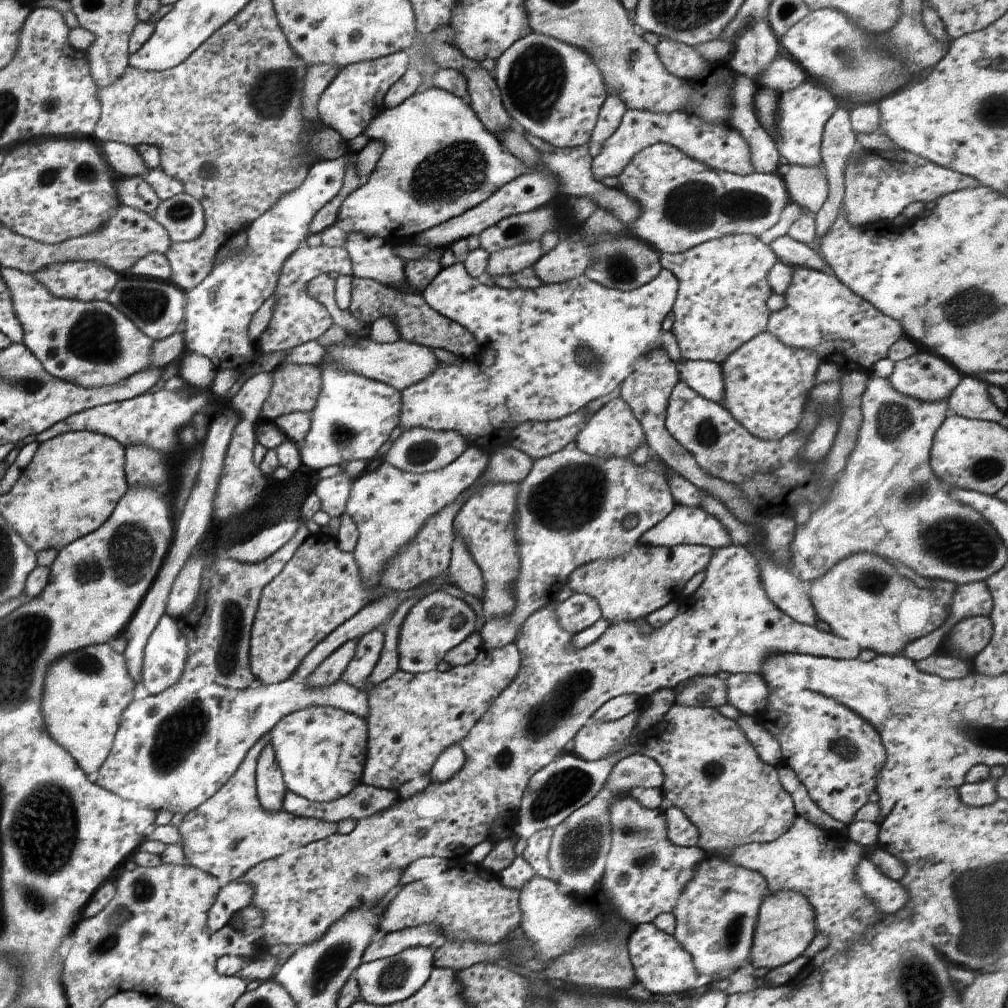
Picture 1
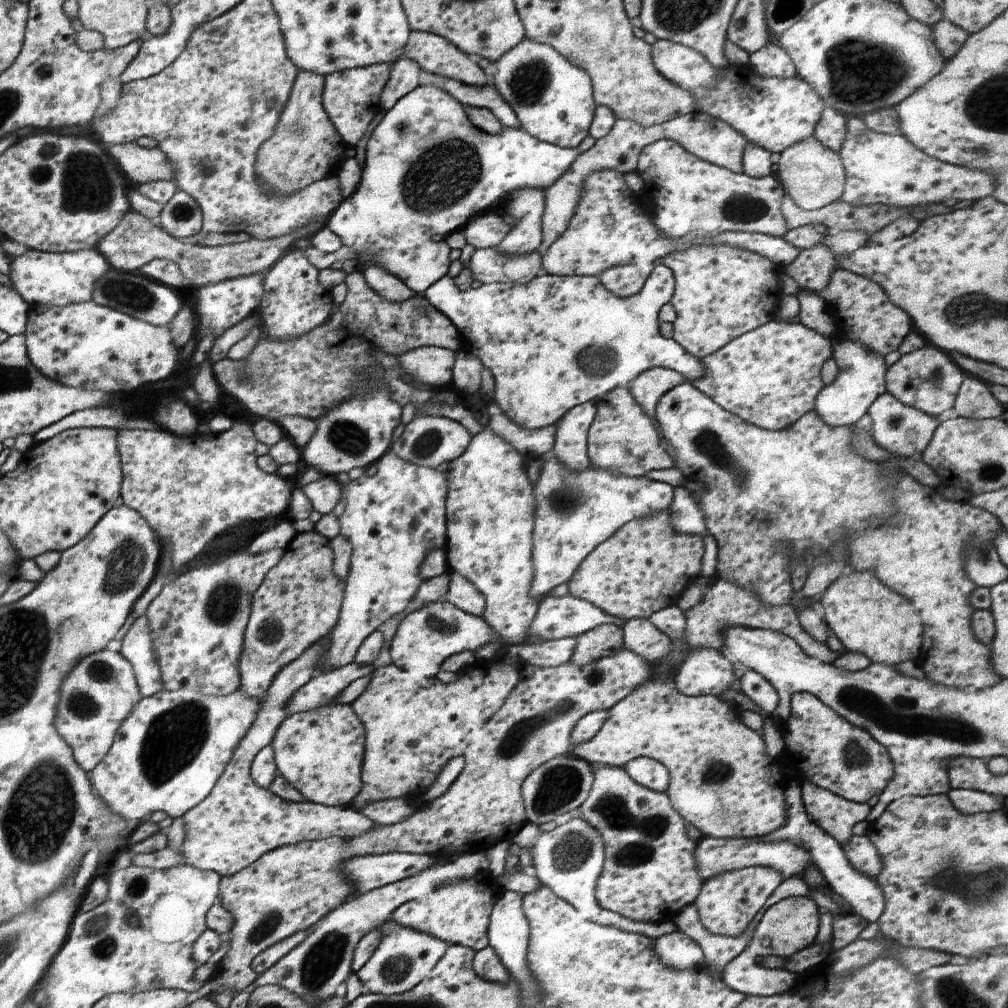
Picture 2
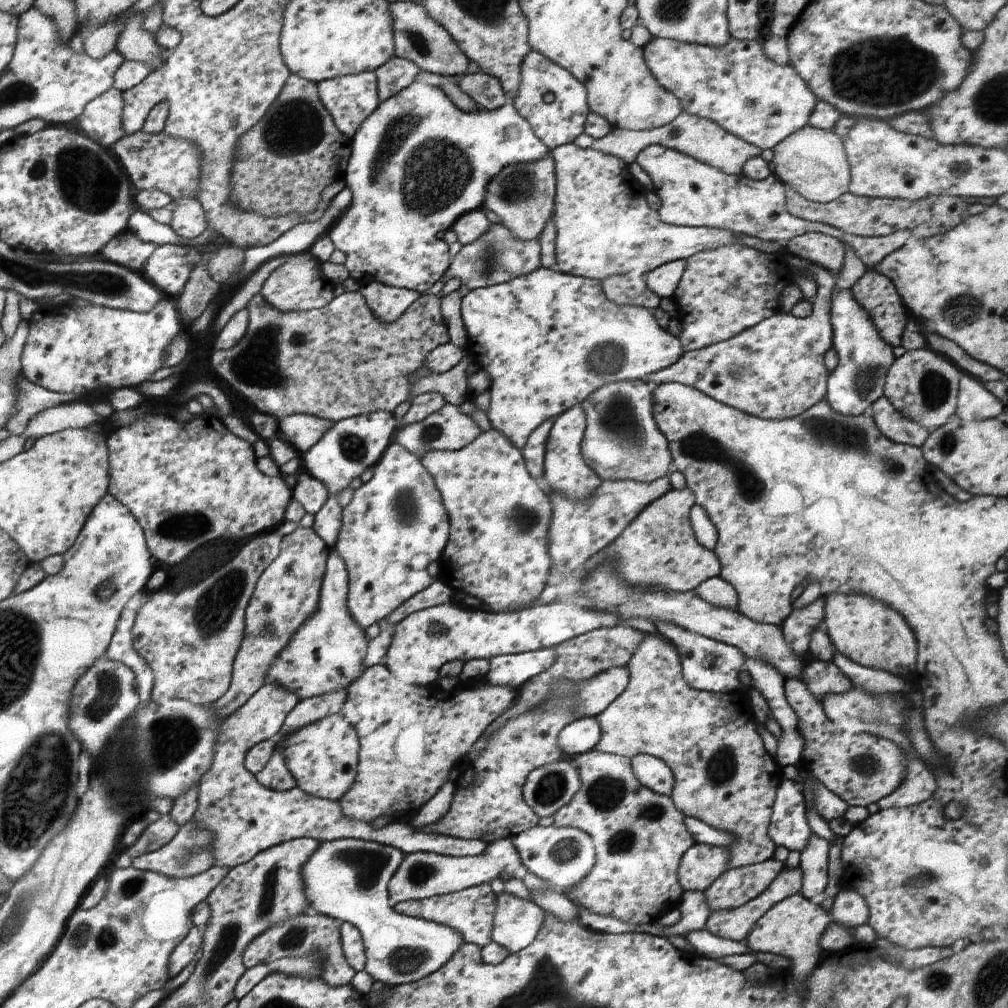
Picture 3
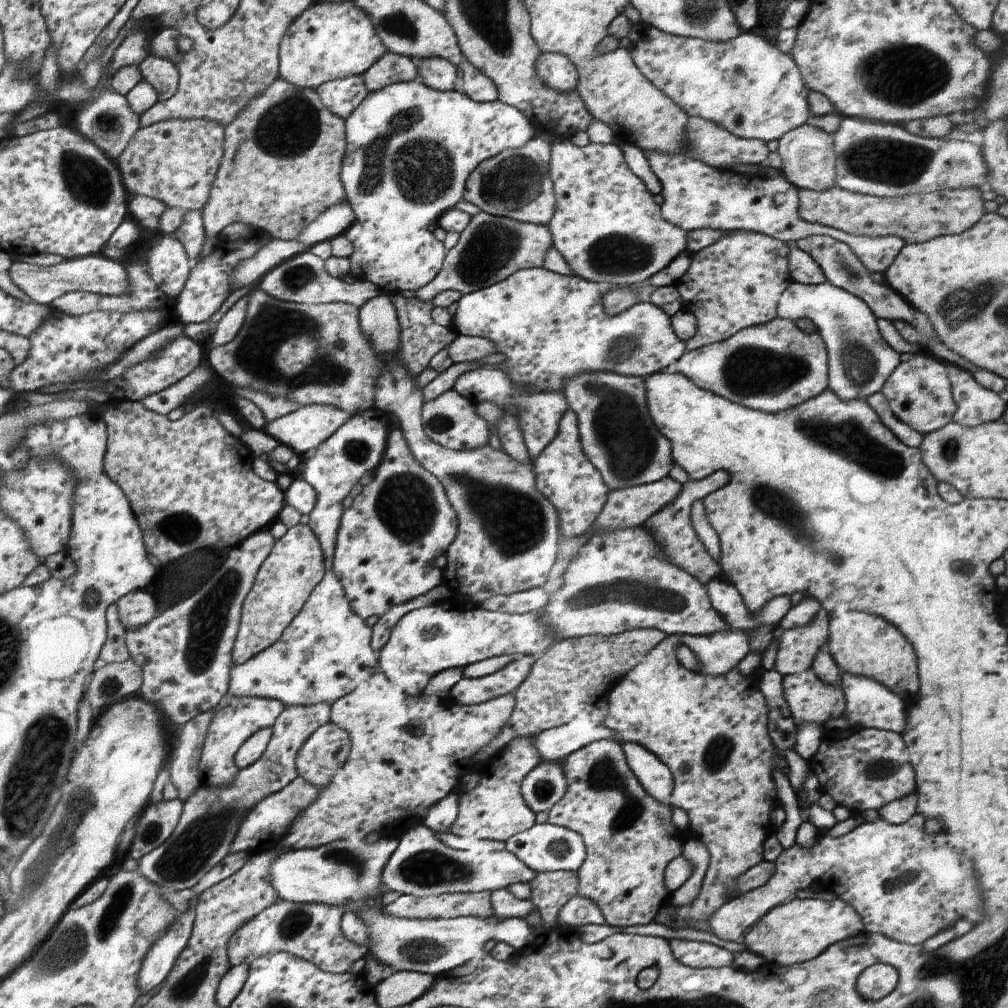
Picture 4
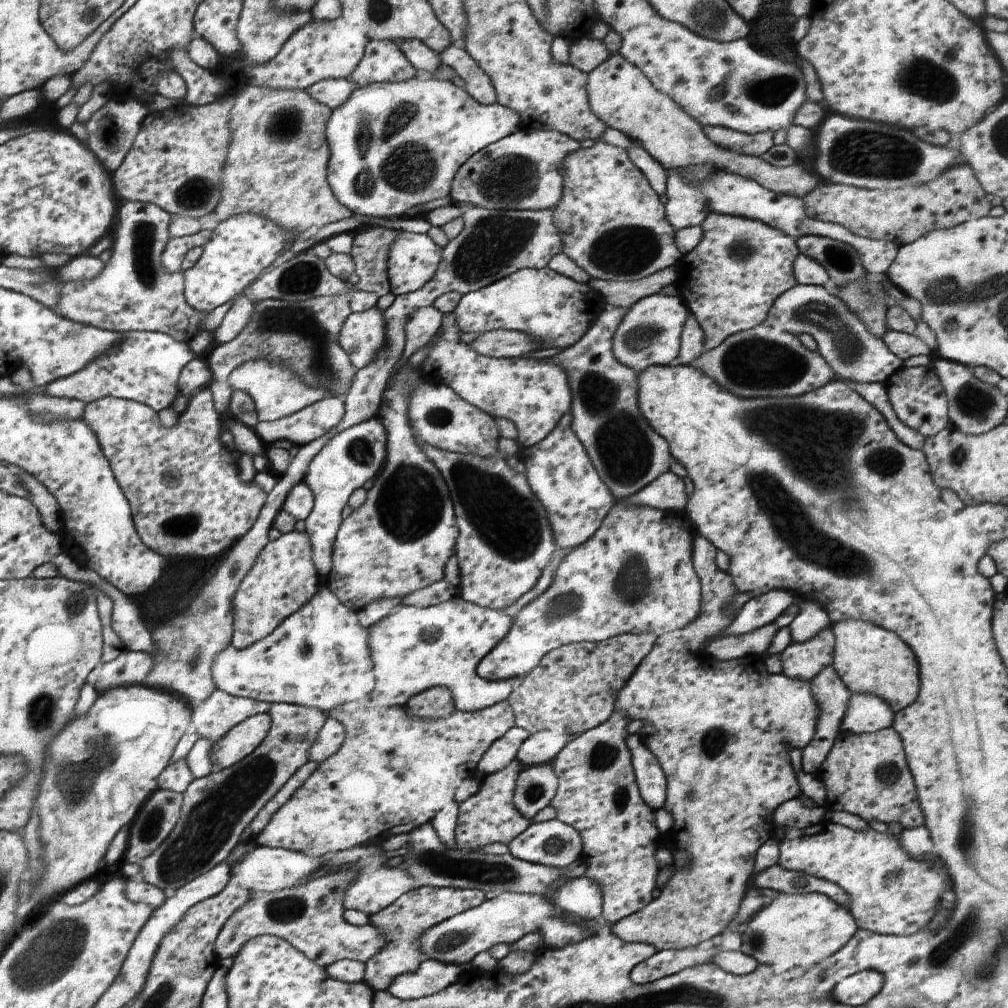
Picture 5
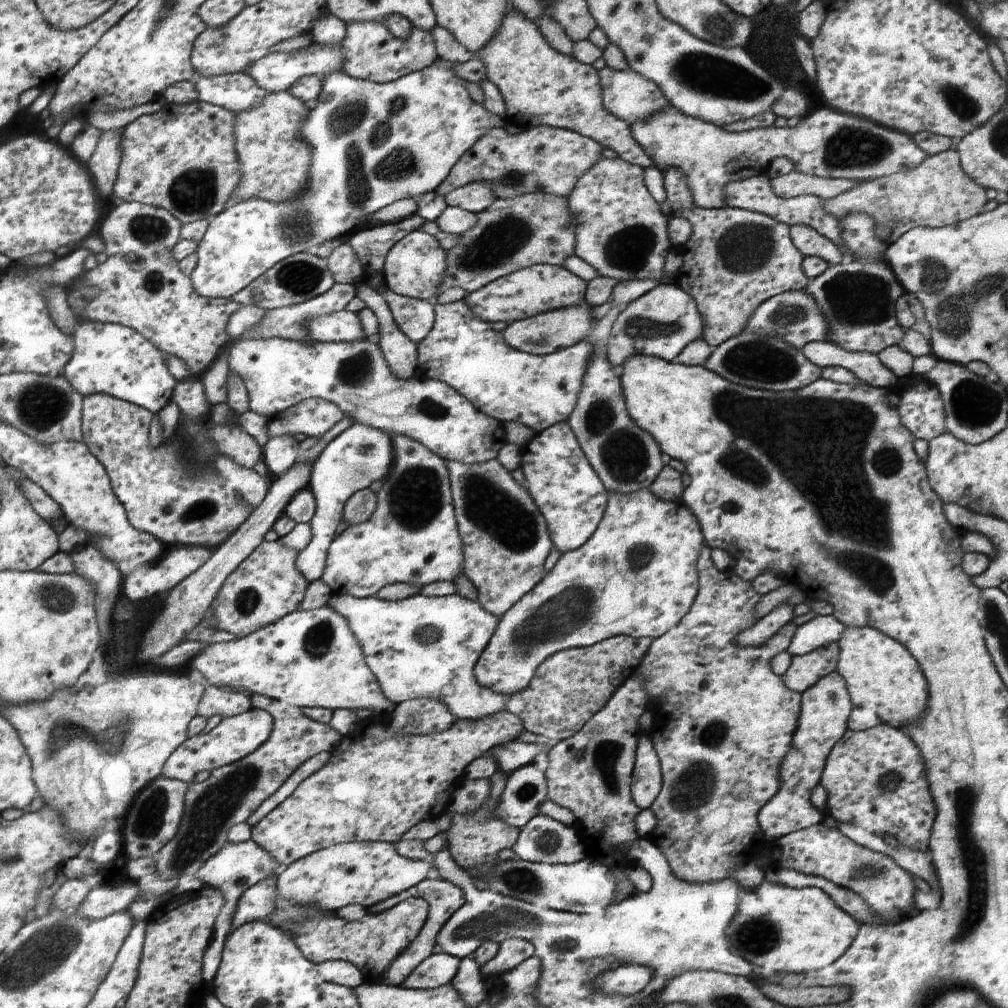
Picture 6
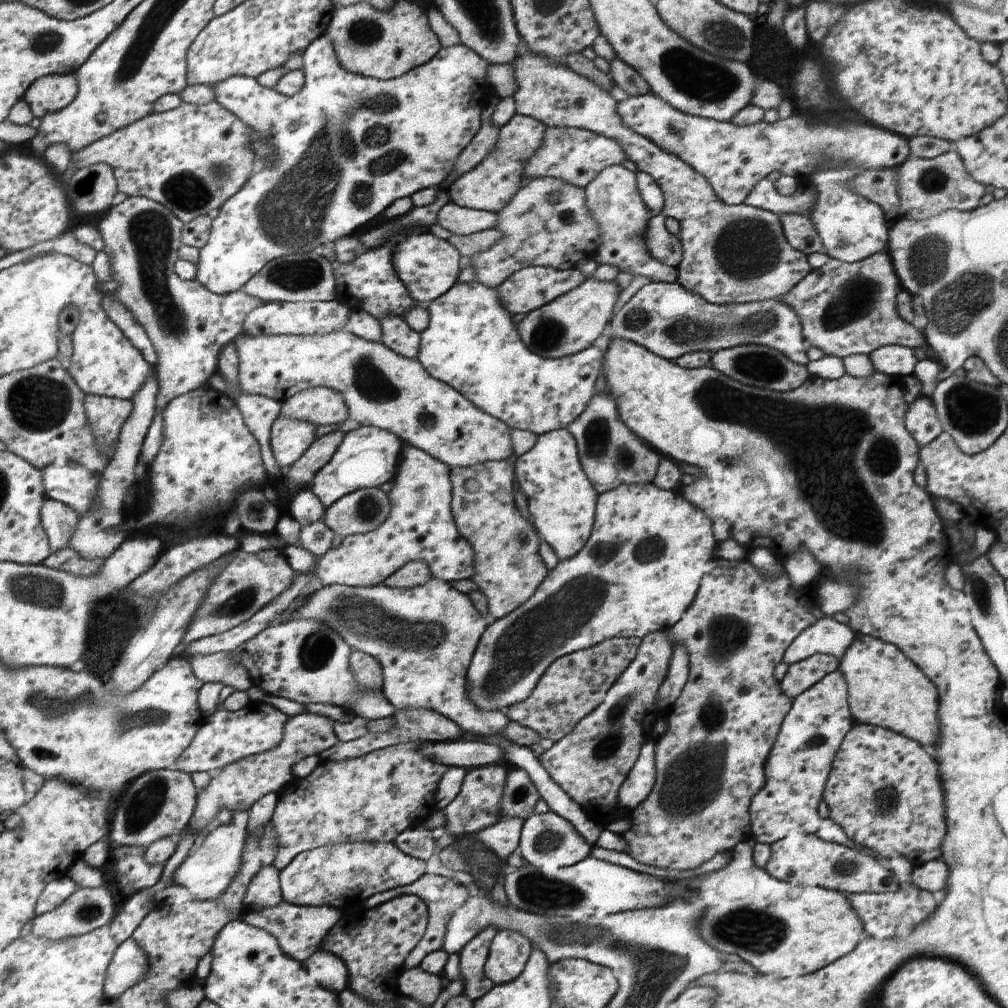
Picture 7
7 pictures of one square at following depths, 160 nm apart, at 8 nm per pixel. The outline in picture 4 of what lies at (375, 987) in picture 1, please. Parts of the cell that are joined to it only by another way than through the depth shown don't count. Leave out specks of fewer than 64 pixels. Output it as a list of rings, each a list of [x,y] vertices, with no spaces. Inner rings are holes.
[[[382,836],[378,842],[375,844],[366,844],[364,840],[358,839],[350,839],[350,840],[339,840],[338,842],[332,844],[325,844],[322,848],[314,848],[312,849],[296,849],[284,851],[272,864],[271,864],[271,885],[275,888],[277,896],[285,901],[292,901],[295,903],[326,903],[329,905],[338,905],[341,906],[345,911],[352,911],[355,912],[360,918],[361,921],[364,921],[369,928],[369,938],[368,942],[366,942],[366,946],[368,948],[368,956],[374,957],[378,959],[381,963],[384,963],[387,967],[390,966],[394,969],[394,971],[416,971],[421,973],[428,973],[432,976],[440,976],[443,972],[451,971],[453,968],[457,966],[463,965],[464,963],[468,962],[470,958],[476,956],[479,950],[483,950],[484,944],[488,942],[488,940],[496,940],[497,943],[504,943],[513,946],[516,951],[521,951],[529,942],[534,938],[535,934],[538,933],[528,925],[528,922],[524,917],[510,917],[501,919],[496,915],[492,914],[489,917],[454,917],[451,919],[405,919],[400,917],[391,917],[386,916],[383,913],[383,906],[380,905],[377,898],[379,897],[379,888],[382,887],[381,882],[381,872],[382,869],[385,867],[387,860],[390,858],[390,855],[397,849],[399,844],[398,836]]]

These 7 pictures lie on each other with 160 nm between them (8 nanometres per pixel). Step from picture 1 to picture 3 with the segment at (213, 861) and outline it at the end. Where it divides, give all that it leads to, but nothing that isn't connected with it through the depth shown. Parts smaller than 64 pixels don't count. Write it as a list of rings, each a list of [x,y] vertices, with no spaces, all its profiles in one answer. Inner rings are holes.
[[[278,683],[262,686],[254,695],[217,728],[215,751],[211,767],[203,774],[199,786],[198,808],[192,821],[217,834],[215,864],[238,867],[248,863],[259,852],[297,838],[313,838],[317,841],[333,841],[355,838],[399,848],[404,854],[416,851],[433,852],[453,857],[478,856],[480,846],[472,846],[470,840],[446,836],[440,833],[425,833],[416,830],[408,821],[390,822],[378,830],[372,823],[347,819],[335,801],[316,798],[296,786],[287,791],[267,789],[255,779],[246,767],[247,752],[256,743],[279,735],[286,715],[298,704],[296,693],[291,693]]]

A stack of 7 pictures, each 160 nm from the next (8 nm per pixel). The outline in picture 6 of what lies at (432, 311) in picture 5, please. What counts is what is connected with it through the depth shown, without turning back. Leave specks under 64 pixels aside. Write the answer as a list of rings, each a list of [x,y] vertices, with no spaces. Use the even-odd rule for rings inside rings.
[[[387,288],[377,291],[390,307],[398,328],[416,344],[424,340],[435,321],[434,302],[397,295]]]

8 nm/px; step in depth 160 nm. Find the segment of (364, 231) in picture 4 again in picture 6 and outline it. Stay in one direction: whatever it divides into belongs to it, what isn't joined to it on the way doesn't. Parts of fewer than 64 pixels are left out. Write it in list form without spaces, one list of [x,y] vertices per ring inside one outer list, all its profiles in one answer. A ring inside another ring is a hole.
[[[438,58],[430,66],[419,71],[408,73],[395,81],[387,83],[375,83],[369,80],[362,80],[351,77],[344,71],[330,71],[322,76],[320,94],[316,101],[310,106],[308,114],[303,118],[303,123],[299,126],[299,137],[307,143],[311,151],[311,166],[308,171],[303,189],[293,198],[283,201],[271,201],[262,197],[252,197],[243,201],[238,201],[231,205],[226,211],[222,211],[213,219],[210,219],[208,228],[198,242],[196,253],[198,263],[192,274],[190,274],[193,287],[196,292],[204,297],[231,298],[236,292],[242,291],[254,280],[258,279],[264,272],[270,270],[281,260],[287,259],[296,253],[306,253],[312,246],[320,246],[328,240],[334,240],[342,234],[350,233],[354,230],[359,221],[365,220],[382,207],[388,206],[394,201],[402,199],[418,198],[420,195],[434,192],[436,187],[448,176],[449,170],[456,164],[456,161],[490,128],[504,128],[505,120],[502,117],[493,115],[483,104],[475,102],[466,89],[466,80],[459,77],[455,71],[455,62]],[[422,233],[406,235],[387,252],[382,270],[386,288],[397,295],[434,302],[447,271],[447,262],[447,251],[436,237]]]

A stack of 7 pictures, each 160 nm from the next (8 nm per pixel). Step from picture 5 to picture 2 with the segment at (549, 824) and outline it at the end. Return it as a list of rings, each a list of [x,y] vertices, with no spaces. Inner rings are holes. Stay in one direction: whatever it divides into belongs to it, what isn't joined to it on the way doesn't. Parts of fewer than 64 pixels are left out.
[[[570,815],[566,817],[561,824],[559,824],[554,830],[542,832],[538,826],[534,823],[527,822],[521,829],[520,832],[513,836],[512,842],[518,844],[520,848],[529,852],[531,856],[531,870],[534,875],[538,877],[542,886],[548,887],[558,898],[565,900],[572,908],[575,908],[580,913],[590,918],[594,922],[598,922],[600,925],[605,927],[612,927],[620,929],[621,931],[626,931],[629,933],[638,933],[642,936],[647,936],[655,941],[657,938],[663,937],[668,933],[673,933],[678,930],[675,923],[660,923],[654,924],[651,922],[642,921],[631,921],[626,917],[617,915],[612,911],[603,909],[596,900],[595,888],[596,881],[600,878],[600,873],[603,869],[603,864],[605,861],[605,848],[603,845],[602,837],[600,833],[594,828],[588,821],[581,819],[578,816],[574,817]]]

